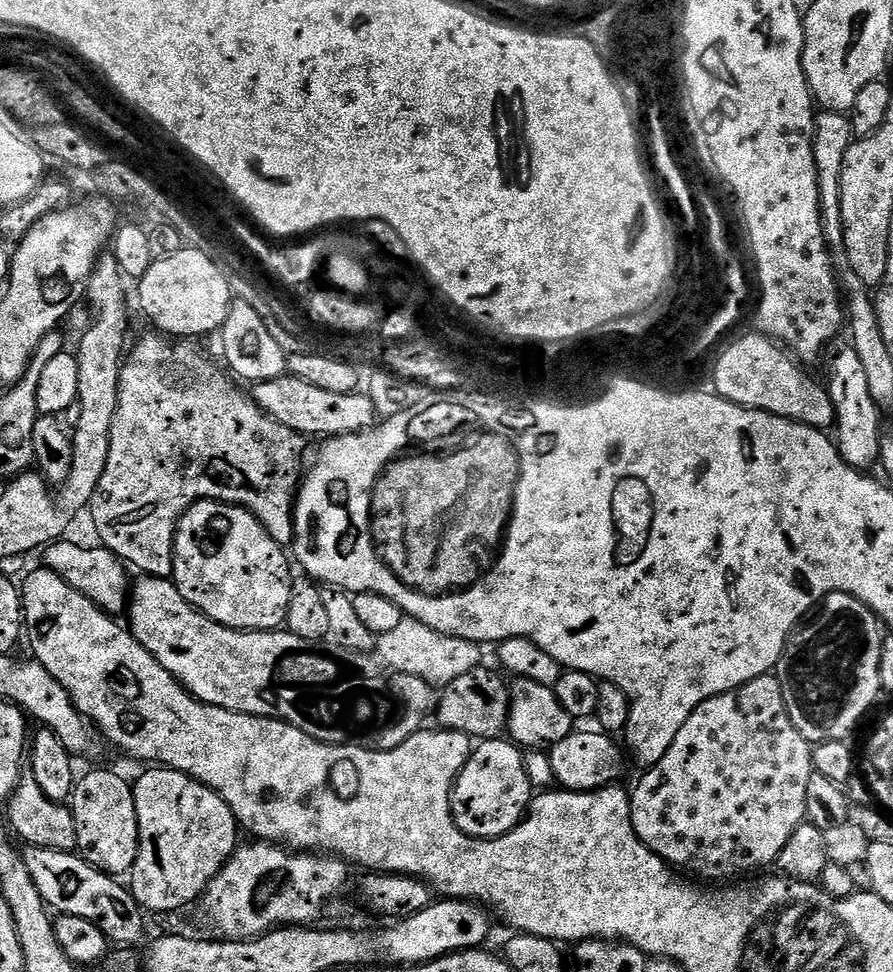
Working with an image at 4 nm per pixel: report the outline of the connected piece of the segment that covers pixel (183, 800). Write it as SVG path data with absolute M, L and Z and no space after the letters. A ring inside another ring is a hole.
M163 766L149 768L152 769L134 780L140 849L130 873L130 891L145 913L176 912L195 900L197 903L208 884L224 869L224 864L238 847L238 821L224 799L212 788L199 784L194 777Z

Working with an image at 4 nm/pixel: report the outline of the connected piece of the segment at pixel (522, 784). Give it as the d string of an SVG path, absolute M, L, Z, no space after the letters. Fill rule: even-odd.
M501 738L477 743L466 766L457 776L452 790L452 817L456 820L456 828L462 830L462 834L479 840L493 840L496 836L502 836L523 821L533 792L524 769L524 752L511 739Z

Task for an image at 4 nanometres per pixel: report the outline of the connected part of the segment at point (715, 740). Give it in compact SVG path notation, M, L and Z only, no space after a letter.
M775 675L759 676L733 692L723 692L721 696L702 702L686 718L686 726L678 730L678 738L670 742L670 750L662 754L662 762L643 773L644 777L631 789L632 825L636 836L655 856L660 856L666 863L683 870L685 873L697 872L708 880L720 880L723 876L740 876L743 872L752 872L755 868L775 865L778 854L782 854L782 846L790 842L790 834L798 830L798 826L806 820L806 786L810 786L813 745L798 732L797 726L791 721L787 710L786 698L783 697L782 686Z

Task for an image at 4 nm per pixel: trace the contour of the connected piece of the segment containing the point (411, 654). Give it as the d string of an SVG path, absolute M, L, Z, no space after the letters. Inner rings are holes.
M411 618L398 622L396 629L390 630L390 634L379 636L376 641L376 652L393 668L393 673L422 678L427 684L436 686L449 684L455 678L468 674L483 661L483 651L479 645L466 639L442 634ZM428 644L432 648L428 648Z

